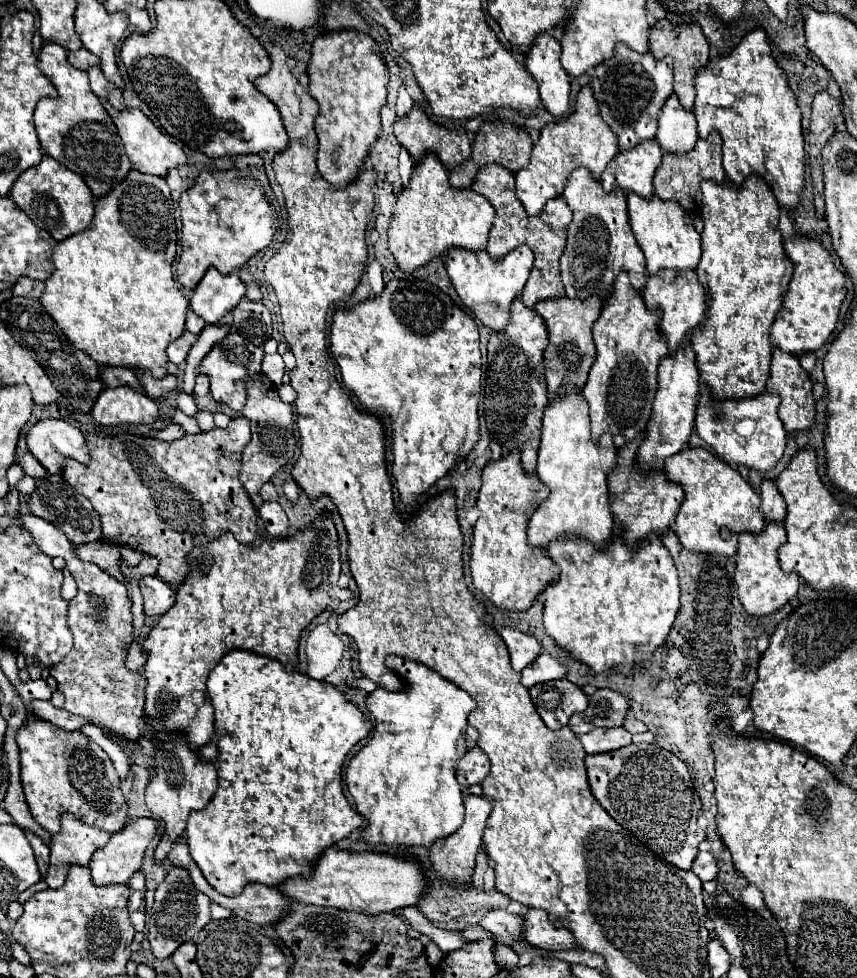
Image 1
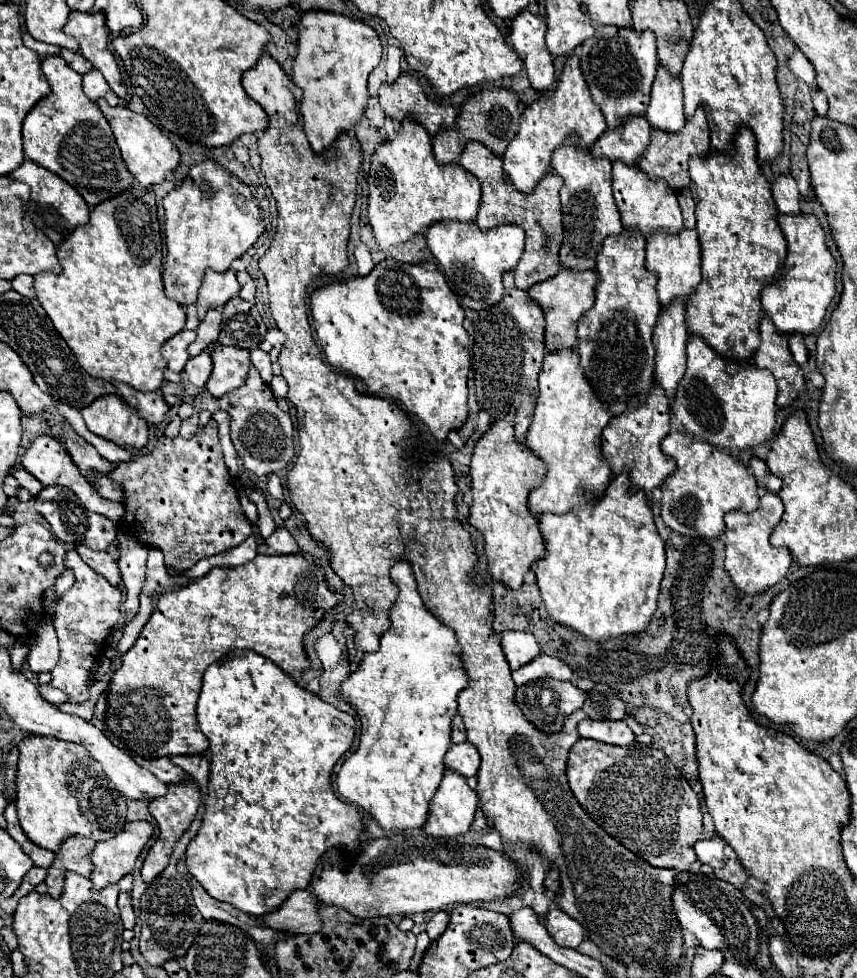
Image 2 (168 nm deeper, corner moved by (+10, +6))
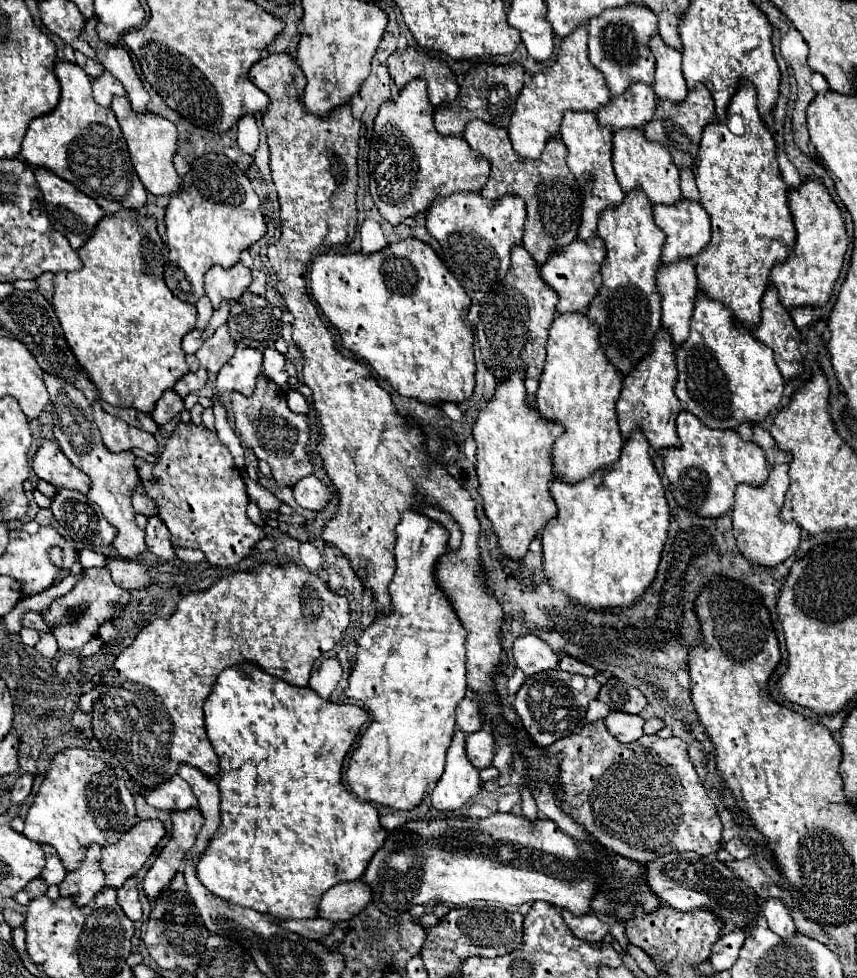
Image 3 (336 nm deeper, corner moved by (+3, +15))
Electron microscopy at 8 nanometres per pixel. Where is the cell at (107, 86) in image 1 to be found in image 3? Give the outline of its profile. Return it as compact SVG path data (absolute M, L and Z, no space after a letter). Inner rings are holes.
M105 71L97 79L93 79L93 97L95 97L95 101L99 105L109 107L111 99L115 95L125 95L125 89L123 89L123 85L109 71Z

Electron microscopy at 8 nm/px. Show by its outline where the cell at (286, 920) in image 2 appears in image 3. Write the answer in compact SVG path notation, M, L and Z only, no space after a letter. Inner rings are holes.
M361 881L339 883L331 887L327 893L323 893L317 917L331 923L345 921L361 913L369 905L369 901L371 901L371 891L367 889L365 883L363 885Z

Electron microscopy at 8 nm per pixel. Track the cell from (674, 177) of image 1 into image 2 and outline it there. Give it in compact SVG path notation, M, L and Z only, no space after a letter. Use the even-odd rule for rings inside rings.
M698 106L694 116L686 120L686 126L678 132L664 132L654 128L650 134L650 144L644 150L642 158L638 160L638 166L642 172L648 174L648 178L656 180L662 178L670 184L674 190L682 190L690 186L690 176L688 176L688 160L692 156L706 156L710 152L710 134L708 134L708 122L704 116L704 110Z

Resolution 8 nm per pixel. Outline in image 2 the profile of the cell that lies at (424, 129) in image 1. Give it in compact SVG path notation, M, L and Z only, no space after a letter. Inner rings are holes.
M402 72L396 82L384 82L380 86L380 104L394 122L412 116L430 134L438 134L440 128L452 126L456 120L456 110L448 104L430 100L410 72Z

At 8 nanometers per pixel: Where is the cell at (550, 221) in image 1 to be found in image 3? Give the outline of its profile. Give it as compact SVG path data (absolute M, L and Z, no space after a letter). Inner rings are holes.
M471 121L463 133L463 139L491 163L491 175L481 195L491 201L499 201L505 195L517 195L527 203L523 247L529 251L539 267L553 255L553 251L559 251L577 237L577 227L581 221L581 195L577 181L565 163L567 147L561 139L547 141L547 161L525 161L517 157L507 131L487 125L485 121Z

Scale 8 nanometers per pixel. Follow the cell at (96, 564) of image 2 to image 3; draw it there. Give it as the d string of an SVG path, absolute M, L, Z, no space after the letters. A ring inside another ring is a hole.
M107 557L105 569L111 573L113 581L123 587L123 589L141 589L149 587L153 579L147 575L145 567L139 565L137 561L123 561L119 557Z

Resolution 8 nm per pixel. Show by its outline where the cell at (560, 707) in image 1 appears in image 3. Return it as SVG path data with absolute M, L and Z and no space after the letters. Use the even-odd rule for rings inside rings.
M549 669L549 671L541 671L537 675L531 675L525 679L525 683L521 685L521 689L515 695L515 711L523 723L523 727L527 729L529 737L539 745L539 747L547 747L551 743L555 743L561 737L567 737L571 733L579 733L581 727L585 725L585 713L587 713L587 705L597 699L597 693L601 689L601 685L595 679L585 679L585 687L583 689L575 689L571 685L573 675L565 673L561 669Z

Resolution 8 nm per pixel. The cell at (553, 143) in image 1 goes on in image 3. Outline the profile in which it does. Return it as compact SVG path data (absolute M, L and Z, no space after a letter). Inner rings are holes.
M577 27L569 37L563 39L557 59L539 75L533 75L529 83L521 89L515 105L515 115L511 117L509 137L515 153L521 159L541 157L549 139L559 137L561 117L565 111L591 111L597 113L611 99L605 79L599 69L593 69L587 55L587 29Z

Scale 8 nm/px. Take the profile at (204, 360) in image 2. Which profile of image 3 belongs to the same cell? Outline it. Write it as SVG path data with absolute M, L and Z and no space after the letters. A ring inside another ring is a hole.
M219 327L213 337L209 337L201 349L195 353L195 357L199 359L201 367L205 367L209 373L217 373L233 355L235 351L235 341L231 339L227 327Z

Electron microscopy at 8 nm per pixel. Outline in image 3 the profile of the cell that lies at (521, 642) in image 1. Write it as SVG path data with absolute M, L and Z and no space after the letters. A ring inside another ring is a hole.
M521 635L513 643L513 659L515 665L525 673L533 675L545 669L553 669L559 663L559 655L545 645L545 641L539 641L537 635Z

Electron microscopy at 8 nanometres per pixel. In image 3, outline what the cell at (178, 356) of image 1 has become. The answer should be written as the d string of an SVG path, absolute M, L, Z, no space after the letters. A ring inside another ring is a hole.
M193 329L189 335L185 335L183 343L181 343L185 353L195 353L201 345L203 345L203 339L201 339L201 331L199 329Z

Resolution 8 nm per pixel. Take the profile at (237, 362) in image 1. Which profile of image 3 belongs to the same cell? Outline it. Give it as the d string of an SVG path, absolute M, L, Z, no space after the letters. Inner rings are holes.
M237 347L235 355L217 373L217 391L239 391L251 395L255 389L255 377L263 371L263 353L251 347Z

